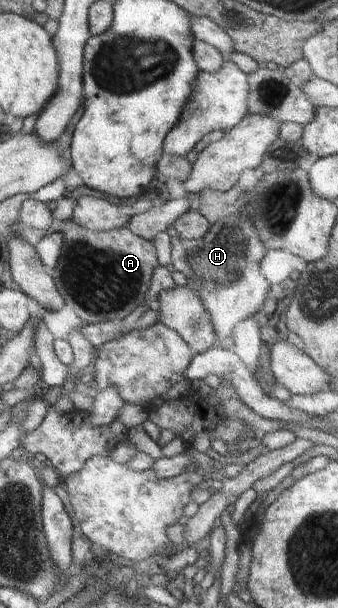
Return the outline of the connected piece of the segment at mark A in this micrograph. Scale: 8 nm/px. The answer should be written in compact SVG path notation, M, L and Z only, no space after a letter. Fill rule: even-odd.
M69 219L59 224L58 229L62 231L63 243L57 265L50 275L55 279L62 298L72 305L84 324L120 322L135 307L144 303L154 269L159 265L156 247L152 241L133 235L127 226L107 232L91 231L78 226L72 219Z

